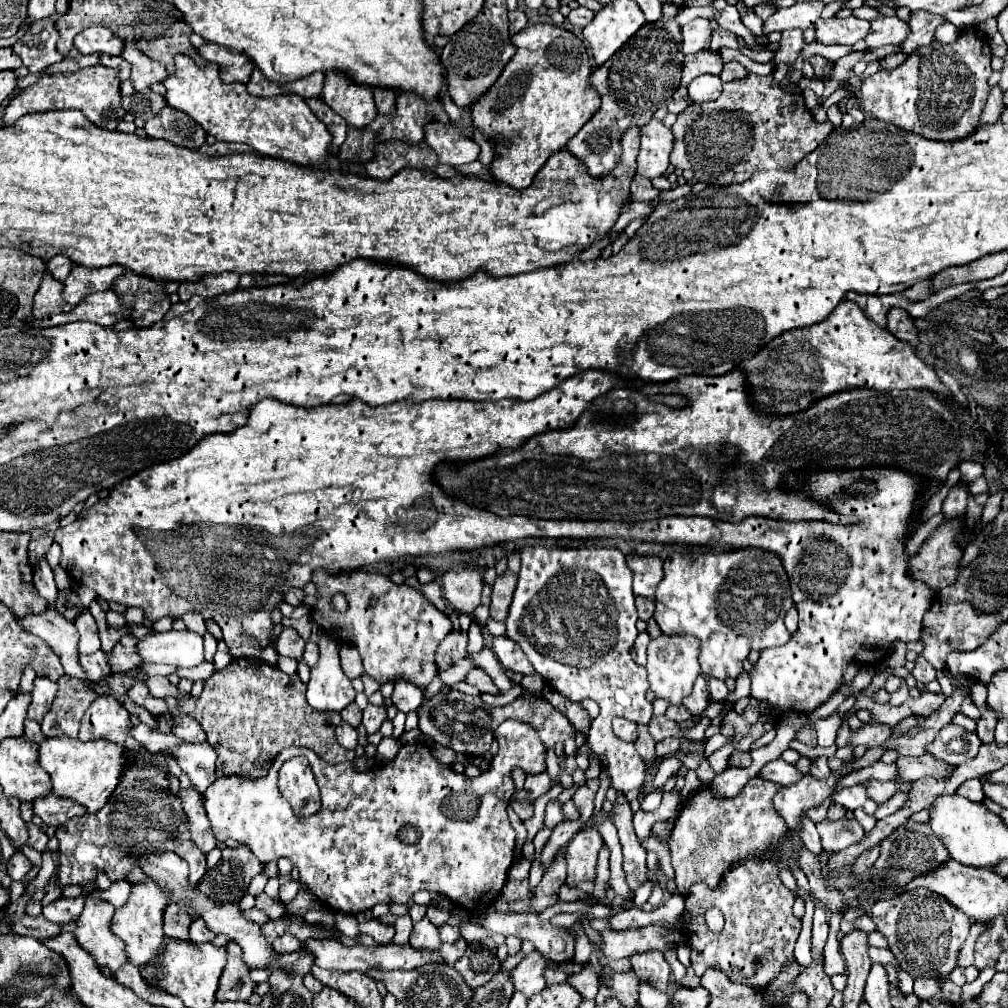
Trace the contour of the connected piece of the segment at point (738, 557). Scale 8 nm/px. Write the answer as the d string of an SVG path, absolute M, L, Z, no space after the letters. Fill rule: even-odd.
M744 548L736 552L708 552L700 556L674 552L664 562L664 578L656 588L656 612L654 620L662 628L664 634L694 634L700 640L700 666L706 678L736 678L743 672L743 662L750 650L766 650L774 646L786 644L786 628L776 626L778 620L784 620L786 612L794 606L792 592L788 586L788 576L782 568L778 556L764 552L760 548ZM750 604L766 604L770 608L770 616L742 614L742 608L750 608Z

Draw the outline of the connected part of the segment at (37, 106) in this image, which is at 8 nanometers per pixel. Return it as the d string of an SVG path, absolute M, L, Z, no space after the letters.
M100 64L92 68L82 68L72 74L46 74L36 84L22 88L10 98L4 110L4 122L12 126L20 116L32 112L80 110L94 126L104 130L116 130L118 122L126 114L126 110L120 106L120 82L116 74L118 72L114 72L114 68L106 68Z

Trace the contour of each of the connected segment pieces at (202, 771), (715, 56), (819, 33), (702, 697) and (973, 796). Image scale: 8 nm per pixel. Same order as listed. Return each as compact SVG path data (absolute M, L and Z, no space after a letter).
M182 742L178 748L164 750L166 754L172 754L182 768L182 772L190 778L194 790L202 794L214 780L214 762L216 762L216 752L210 748L210 744L192 744L192 742Z
M700 50L696 54L688 54L682 62L682 86L688 86L690 80L694 80L700 74L712 74L716 66L716 74L722 72L722 56L716 50Z
M854 16L848 18L830 18L818 20L816 28L816 42L820 44L846 44L852 46L854 42L862 40L868 32L868 20L858 20Z
M698 676L694 682L694 690L690 696L682 700L682 704L692 712L700 714L710 704L710 692L708 692L708 680L704 676Z
M972 778L965 781L958 788L957 793L974 802L981 802L985 798L978 778Z

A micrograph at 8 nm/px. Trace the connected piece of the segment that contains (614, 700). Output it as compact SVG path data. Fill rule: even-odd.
M524 546L520 550L520 558L522 558L522 568L518 572L518 584L516 584L516 590L514 590L514 596L512 596L512 604L510 604L510 612L508 612L508 618L506 618L506 636L510 640L514 640L522 652L526 654L526 658L530 660L530 664L534 666L534 670L548 682L552 684L554 690L558 690L562 696L568 696L570 700L594 700L598 702L600 706L600 718L596 718L596 724L590 726L590 732L588 732L588 744L592 748L592 752L596 752L598 756L606 756L608 760L608 774L612 778L612 786L616 790L622 790L624 794L630 792L630 790L638 790L642 788L644 784L644 778L646 778L646 766L642 762L642 758L638 756L634 744L628 744L628 742L622 742L614 736L610 724L612 724L612 718L614 716L620 716L620 718L626 718L626 720L634 720L634 722L650 722L652 718L652 702L646 700L646 692L648 692L648 678L646 678L646 668L644 666L638 666L632 656L630 656L630 648L638 636L638 630L636 630L636 620L638 620L638 614L636 614L636 608L634 608L634 594L632 594L632 572L626 568L626 556L616 550L616 548L544 548L544 546ZM566 586L578 586L580 590L566 590Z

